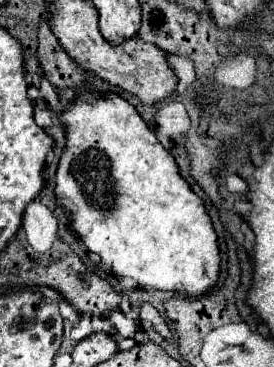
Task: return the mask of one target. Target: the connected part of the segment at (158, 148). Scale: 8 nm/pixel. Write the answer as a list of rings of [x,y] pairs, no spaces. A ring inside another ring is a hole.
[[[110,93],[106,97],[100,95],[80,95],[76,103],[72,103],[62,115],[60,121],[66,127],[66,151],[62,153],[60,161],[58,161],[58,173],[56,173],[56,201],[58,205],[62,205],[70,217],[72,217],[72,227],[78,233],[78,237],[82,239],[82,243],[92,251],[98,253],[102,257],[102,267],[106,267],[108,271],[112,271],[114,275],[120,277],[132,277],[138,281],[138,285],[142,289],[160,289],[160,291],[174,291],[178,295],[186,295],[186,297],[198,297],[206,291],[210,291],[218,279],[220,279],[220,245],[218,245],[218,237],[216,231],[212,227],[212,219],[206,211],[204,201],[192,191],[192,187],[188,185],[188,181],[180,175],[180,169],[174,161],[174,157],[160,145],[160,141],[156,139],[154,131],[144,123],[144,119],[140,117],[140,113],[134,109],[134,105],[130,105],[128,101],[124,101],[122,97]]]

